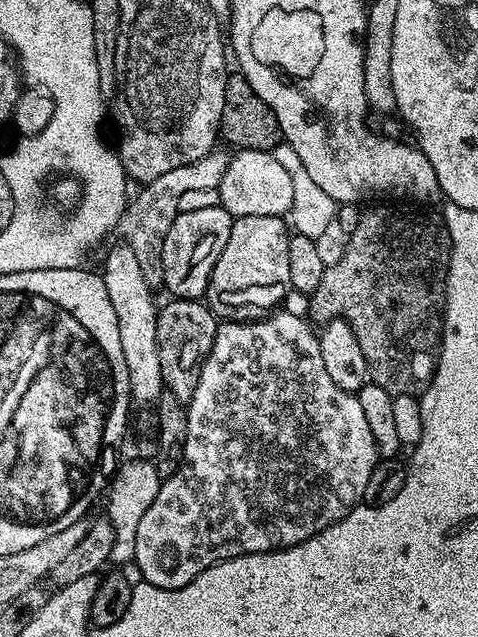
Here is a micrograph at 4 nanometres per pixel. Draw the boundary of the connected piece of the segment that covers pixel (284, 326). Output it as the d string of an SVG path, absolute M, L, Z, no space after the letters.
M278 309L265 317L255 318L258 319L255 323L222 321L218 324L218 332L210 355L202 366L196 393L191 397L186 408L188 437L184 445L182 463L175 475L161 480L160 486L154 491L155 500L145 510L144 517L136 528L133 566L138 566L138 571L142 574L141 578L145 582L156 585L161 591L179 591L184 585L188 585L188 581L204 573L204 569L225 559L235 559L252 553L282 551L286 547L300 545L316 533L340 521L353 507L363 502L368 489L368 479L372 477L372 469L380 461L378 446L372 437L372 429L368 429L364 409L360 406L355 392L340 389L340 385L336 385L336 381L328 377L328 369L324 369L324 357L320 357L318 335L313 331L315 328L305 318L302 320L300 316L282 310Z

